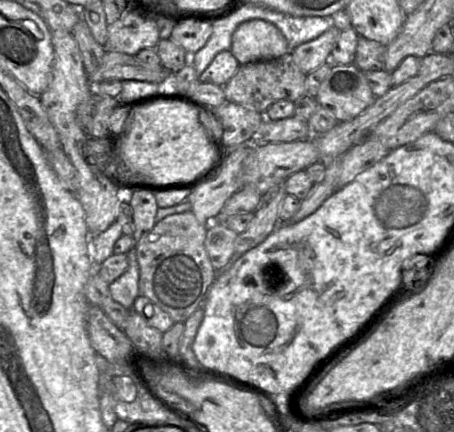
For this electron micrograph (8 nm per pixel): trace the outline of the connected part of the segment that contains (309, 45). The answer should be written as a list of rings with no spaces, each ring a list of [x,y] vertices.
[[[331,26],[316,39],[303,43],[292,50],[294,60],[301,71],[309,74],[325,62],[330,62],[330,55],[338,32],[340,30]]]

